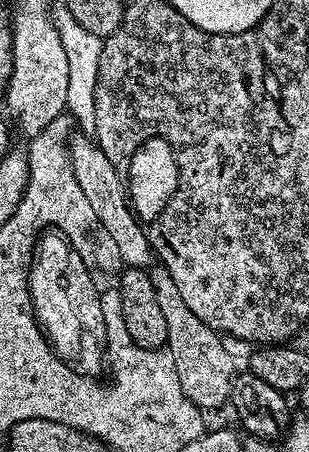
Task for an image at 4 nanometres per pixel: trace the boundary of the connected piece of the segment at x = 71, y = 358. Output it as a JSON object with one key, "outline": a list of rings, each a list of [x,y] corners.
{"outline":[[[55,229],[45,230],[36,244],[32,269],[28,273],[28,292],[32,298],[32,312],[36,314],[36,322],[39,323],[44,338],[52,344],[52,350],[77,371],[89,377],[96,377],[99,376],[100,366],[103,368],[106,363],[107,335],[102,317],[101,288],[96,287],[88,267],[86,260],[69,243],[67,235]]]}

